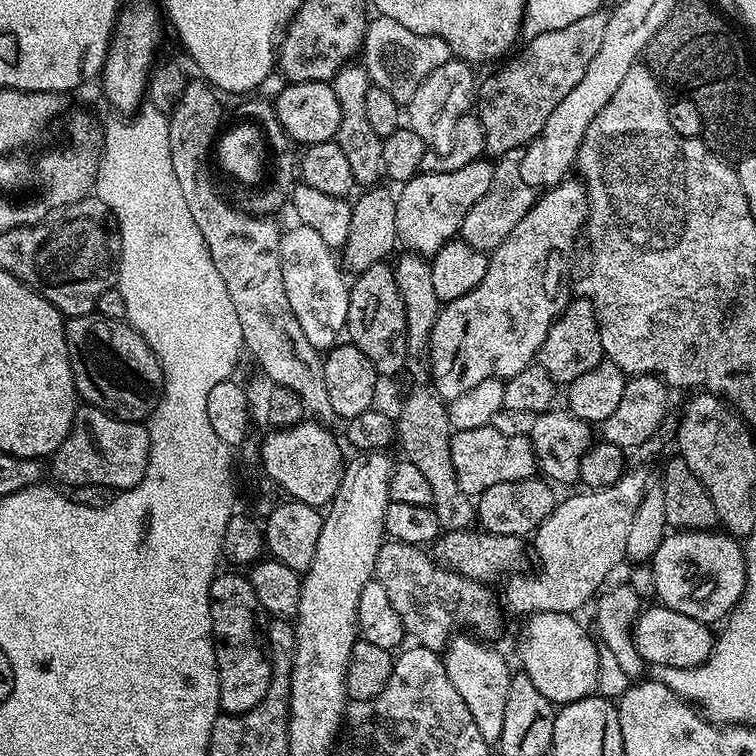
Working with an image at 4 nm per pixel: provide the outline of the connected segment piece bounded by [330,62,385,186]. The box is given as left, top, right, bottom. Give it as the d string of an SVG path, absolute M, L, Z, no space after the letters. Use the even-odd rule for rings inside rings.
M349 62L330 82L337 95L341 107L341 125L336 132L336 145L346 154L350 161L350 170L354 170L354 178L357 185L376 186L381 183L385 175L383 162L383 144L381 136L374 134L374 126L370 126L368 115L366 115L366 94L370 87L368 71L360 62Z

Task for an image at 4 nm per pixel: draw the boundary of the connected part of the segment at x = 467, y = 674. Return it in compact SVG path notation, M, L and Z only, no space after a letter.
M456 634L444 648L442 659L446 674L450 674L450 682L454 682L454 690L458 690L462 702L466 702L466 710L470 710L482 738L492 746L502 734L502 721L506 719L506 697L510 694L514 672L513 669L508 669L502 653L495 652L484 644L487 643L471 635Z

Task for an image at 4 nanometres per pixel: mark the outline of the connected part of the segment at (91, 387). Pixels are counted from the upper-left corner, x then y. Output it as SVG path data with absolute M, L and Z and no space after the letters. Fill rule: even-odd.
M89 314L71 317L65 323L64 333L77 397L84 404L93 404L120 420L147 421L164 393L164 375L152 347L132 325Z

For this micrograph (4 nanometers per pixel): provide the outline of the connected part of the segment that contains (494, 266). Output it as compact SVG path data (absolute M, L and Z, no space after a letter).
M565 178L545 192L548 193L545 196L543 193L537 199L522 222L518 222L507 238L492 249L486 266L486 278L482 278L482 282L478 282L470 294L462 294L462 298L454 298L441 307L430 334L426 359L430 383L445 402L457 400L466 394L466 390L474 390L478 382L486 382L493 377L507 378L526 370L526 366L539 357L540 347L542 342L546 342L550 326L566 310L569 300L573 299L570 261L578 248L576 239L579 236L581 239L582 229L588 223L588 191L584 188L583 180Z

